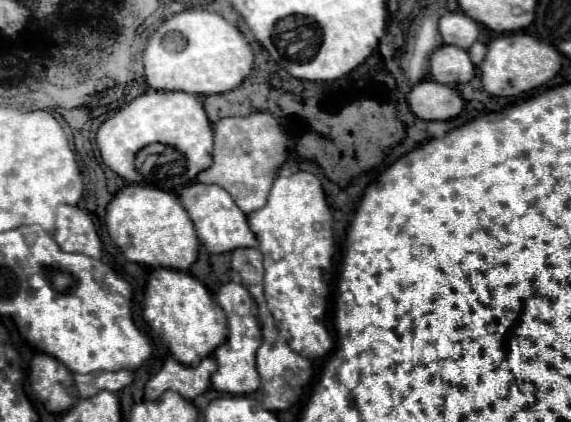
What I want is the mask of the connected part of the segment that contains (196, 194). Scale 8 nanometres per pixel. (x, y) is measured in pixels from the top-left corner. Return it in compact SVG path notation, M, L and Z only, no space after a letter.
M192 182L180 192L180 204L190 214L190 220L194 222L194 228L196 228L200 242L212 254L224 254L224 252L232 252L236 248L256 248L258 246L256 236L248 228L246 214L234 204L232 196L224 188Z

